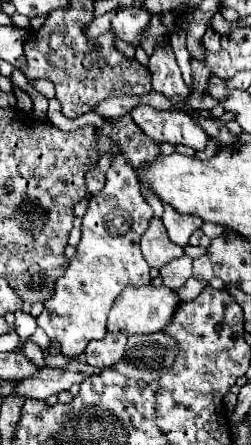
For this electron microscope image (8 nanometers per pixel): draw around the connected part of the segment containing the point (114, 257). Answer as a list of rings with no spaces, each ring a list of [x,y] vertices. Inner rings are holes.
[[[124,156],[114,158],[112,166],[106,172],[106,186],[100,194],[90,196],[88,210],[82,216],[82,240],[78,242],[76,256],[68,262],[66,274],[58,278],[54,296],[44,304],[42,314],[38,316],[38,326],[48,334],[52,342],[58,344],[60,354],[74,360],[78,354],[84,352],[90,340],[100,340],[106,336],[106,318],[112,302],[120,296],[126,286],[146,286],[150,284],[150,266],[140,252],[140,236],[148,228],[152,220],[152,208],[144,200],[140,192],[140,184],[136,178],[136,170],[128,166]]]

